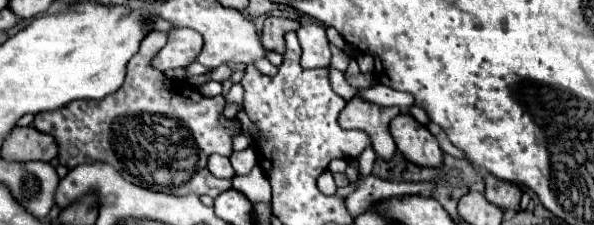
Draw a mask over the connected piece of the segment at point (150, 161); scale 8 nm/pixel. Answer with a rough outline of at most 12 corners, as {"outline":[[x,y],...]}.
{"outline":[[151,32],[101,102],[35,114],[67,168],[217,198],[225,98],[153,68]]}

